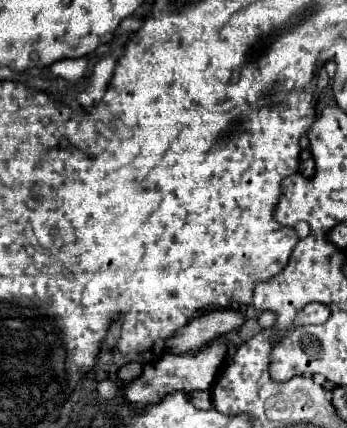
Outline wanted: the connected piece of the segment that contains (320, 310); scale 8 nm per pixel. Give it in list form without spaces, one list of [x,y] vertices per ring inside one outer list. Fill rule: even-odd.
[[[318,302],[304,306],[304,310],[298,314],[298,322],[312,322],[312,324],[324,324],[330,316],[330,308],[322,306]]]

